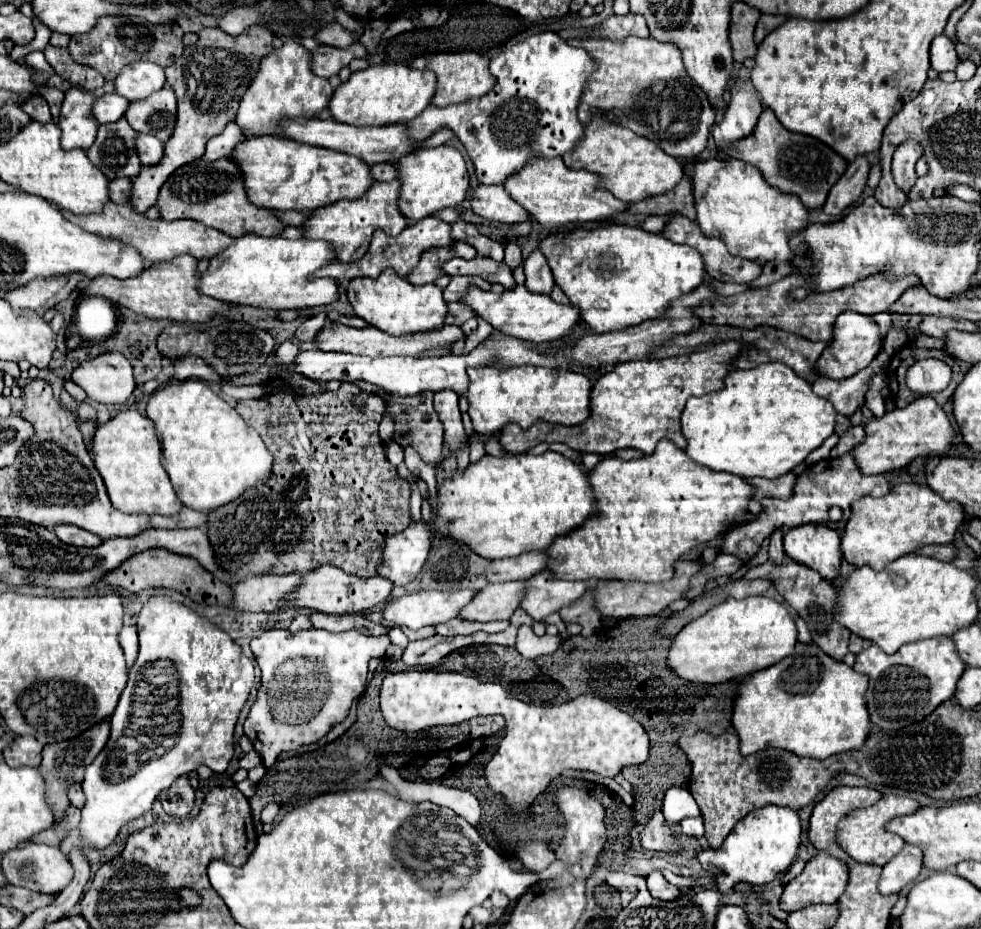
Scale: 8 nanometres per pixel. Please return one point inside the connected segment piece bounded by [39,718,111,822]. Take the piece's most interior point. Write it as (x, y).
(63, 764)

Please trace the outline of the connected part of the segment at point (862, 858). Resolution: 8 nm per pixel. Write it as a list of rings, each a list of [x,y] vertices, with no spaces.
[[[883,796],[877,804],[869,806],[869,808],[861,808],[861,810],[853,810],[851,814],[847,814],[841,822],[839,822],[839,832],[837,832],[837,840],[839,844],[845,848],[845,852],[863,864],[879,864],[883,866],[887,860],[891,860],[903,846],[903,838],[897,834],[887,832],[885,824],[897,816],[905,816],[905,814],[915,814],[921,808],[921,804],[913,798],[907,796]]]

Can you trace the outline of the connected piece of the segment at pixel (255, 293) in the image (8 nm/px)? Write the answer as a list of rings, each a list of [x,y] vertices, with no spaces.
[[[243,234],[221,254],[211,258],[201,282],[203,294],[241,306],[261,306],[271,310],[315,308],[339,300],[339,282],[335,278],[309,278],[317,268],[335,262],[335,246],[325,240],[287,240],[283,236],[263,238]]]

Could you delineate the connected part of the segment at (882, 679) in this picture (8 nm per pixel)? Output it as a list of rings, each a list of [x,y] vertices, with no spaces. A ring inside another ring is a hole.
[[[935,636],[915,644],[905,644],[891,656],[873,644],[857,654],[853,668],[869,676],[867,706],[871,722],[881,730],[899,730],[919,722],[941,702],[953,698],[957,682],[965,672],[965,662],[959,658],[953,638]]]

